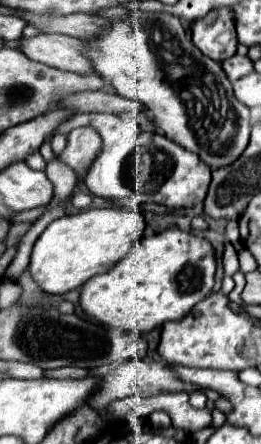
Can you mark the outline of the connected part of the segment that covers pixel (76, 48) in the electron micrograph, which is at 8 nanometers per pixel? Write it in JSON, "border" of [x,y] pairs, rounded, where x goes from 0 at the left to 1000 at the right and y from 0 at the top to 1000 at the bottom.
{"border":[[[153,74],[138,83],[84,83],[69,115],[107,133],[276,164],[352,164],[345,137],[314,124],[314,92],[222,74]]]}

